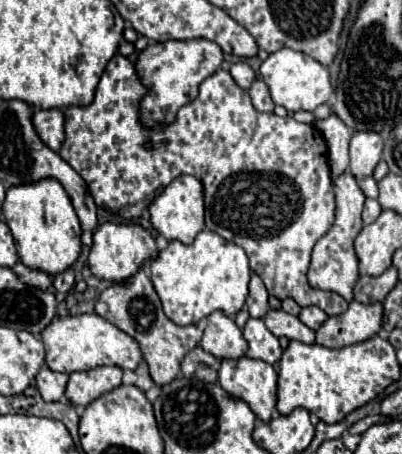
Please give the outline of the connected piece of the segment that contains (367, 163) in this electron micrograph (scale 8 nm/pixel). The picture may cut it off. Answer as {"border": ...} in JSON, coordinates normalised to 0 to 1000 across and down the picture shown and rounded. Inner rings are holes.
{"border":[[[881,293],[871,306],[871,381],[886,394],[925,390],[940,355],[950,350],[955,311],[940,293]]]}

